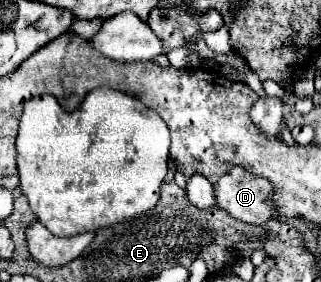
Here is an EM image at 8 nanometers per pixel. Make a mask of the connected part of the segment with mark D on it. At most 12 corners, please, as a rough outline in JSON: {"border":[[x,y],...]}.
{"border":[[240,167],[214,185],[216,205],[242,223],[274,215],[270,183]]}

